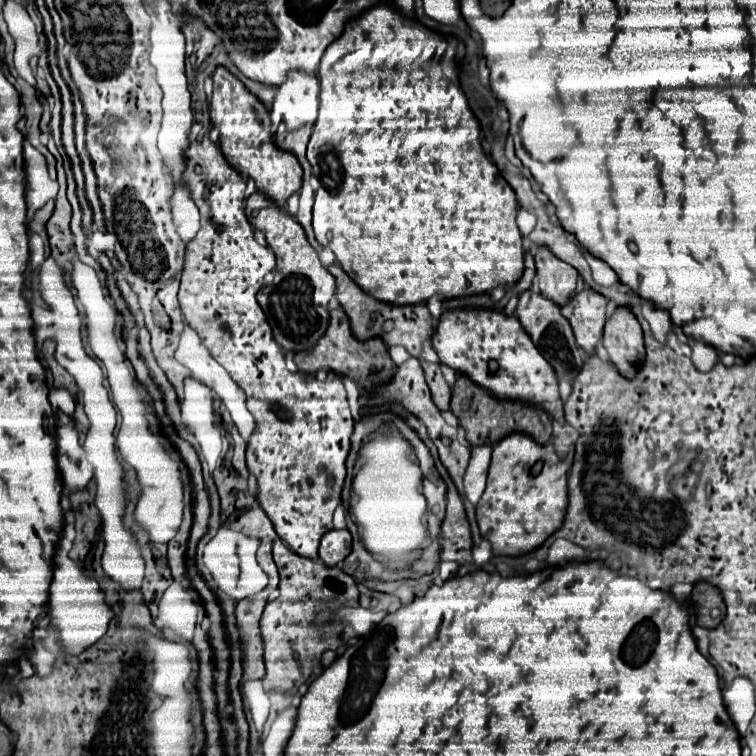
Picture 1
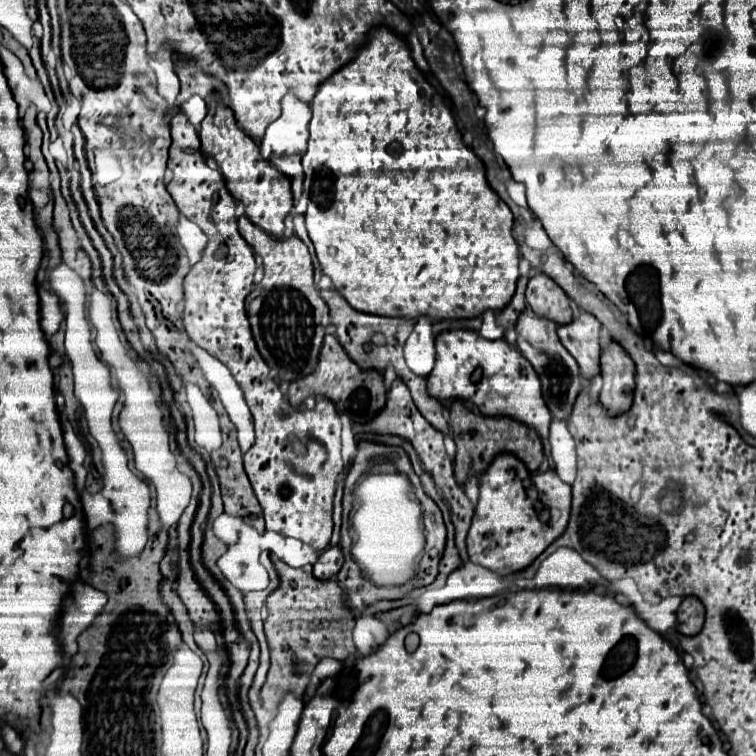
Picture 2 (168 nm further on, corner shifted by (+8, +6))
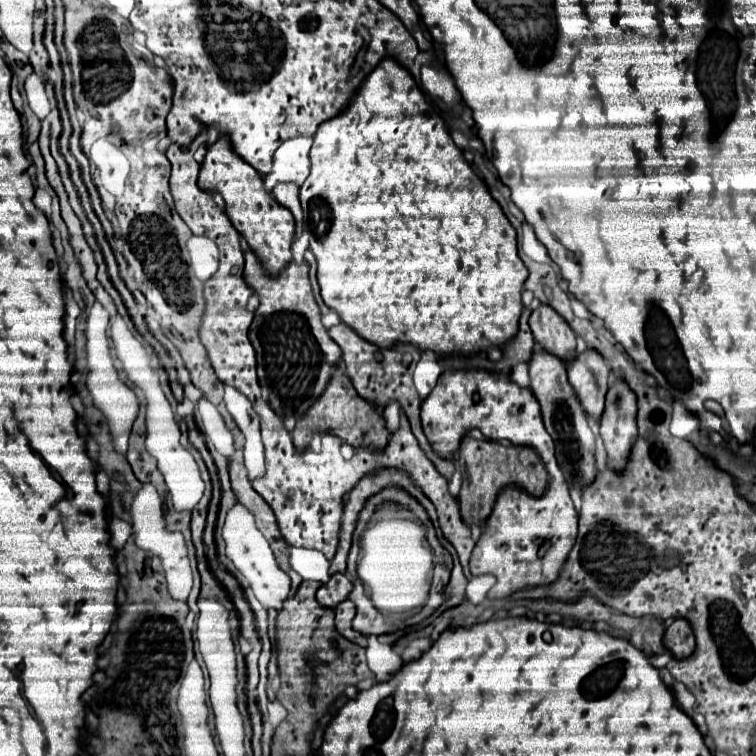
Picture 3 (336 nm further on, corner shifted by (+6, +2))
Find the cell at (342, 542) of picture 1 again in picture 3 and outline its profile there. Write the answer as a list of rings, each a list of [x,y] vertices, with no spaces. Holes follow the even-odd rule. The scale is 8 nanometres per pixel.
[[[333,574],[331,580],[317,590],[317,602],[323,608],[331,608],[333,610],[339,602],[349,598],[351,588],[353,588],[353,584],[349,582],[349,578],[345,574]]]

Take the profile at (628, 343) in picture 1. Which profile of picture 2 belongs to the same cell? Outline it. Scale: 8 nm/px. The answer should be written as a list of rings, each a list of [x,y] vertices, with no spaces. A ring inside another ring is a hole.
[[[609,340],[609,344],[601,350],[601,376],[603,388],[599,394],[601,404],[611,410],[611,414],[621,414],[631,406],[633,400],[633,374],[635,364],[625,348]]]

